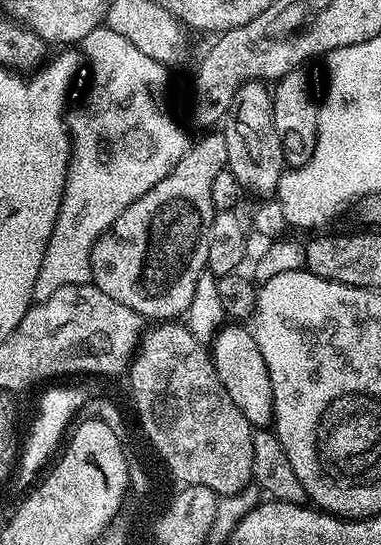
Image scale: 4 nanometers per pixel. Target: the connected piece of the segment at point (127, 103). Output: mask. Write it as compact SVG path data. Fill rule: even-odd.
M106 26L94 28L89 30L89 34L85 34L85 38L81 41L81 56L86 67L87 64L91 67L91 85L87 88L87 97L84 98L83 105L76 112L74 109L67 116L67 131L71 133L71 161L67 167L65 190L61 198L61 210L57 214L53 234L45 246L45 258L41 262L41 274L37 274L37 282L33 286L33 297L36 301L49 298L57 290L61 290L61 286L92 283L91 255L93 254L93 246L99 241L101 234L105 234L109 230L109 226L113 226L113 222L117 222L117 218L121 218L121 214L125 214L125 210L129 206L133 206L133 202L137 202L137 198L141 198L141 194L149 194L149 190L153 190L153 186L157 186L157 182L161 182L161 178L168 176L181 158L185 157L193 143L192 137L187 137L186 130L171 117L171 108L167 105L167 87L171 84L171 76L167 73L170 72L168 65L157 62L157 58L149 58L149 54L141 54L141 50L137 50L137 46L133 46L133 42L129 42L129 38L125 38L125 34L117 34L117 30Z

